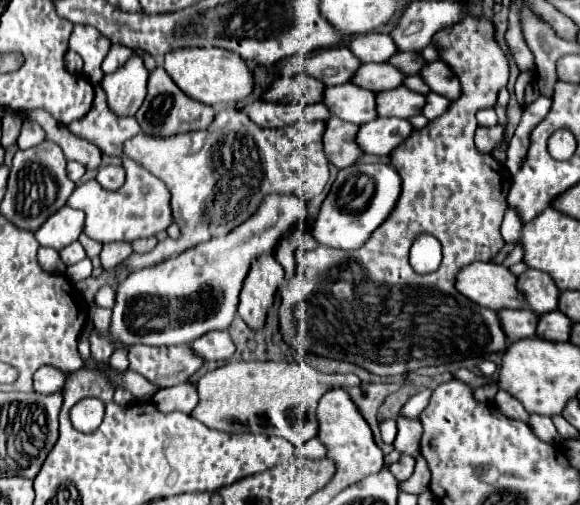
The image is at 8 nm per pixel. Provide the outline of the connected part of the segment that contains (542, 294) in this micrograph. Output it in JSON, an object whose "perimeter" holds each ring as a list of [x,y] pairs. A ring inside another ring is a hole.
{"perimeter":[[[528,270],[518,276],[518,290],[526,298],[526,306],[536,314],[546,314],[556,310],[560,290],[552,282],[550,274],[540,270]]]}

